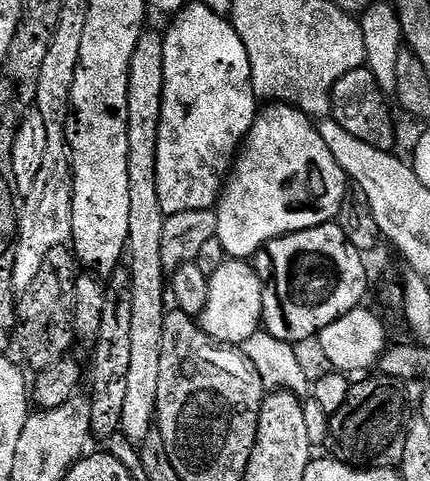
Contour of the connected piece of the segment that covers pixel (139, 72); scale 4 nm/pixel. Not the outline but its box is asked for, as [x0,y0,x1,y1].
[121,29,169,444]

